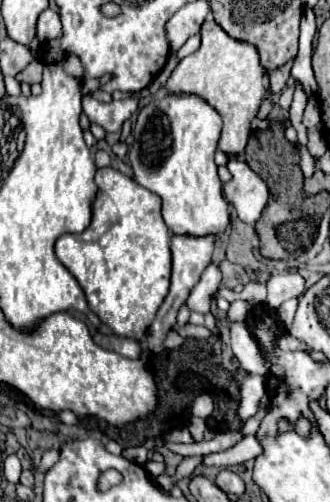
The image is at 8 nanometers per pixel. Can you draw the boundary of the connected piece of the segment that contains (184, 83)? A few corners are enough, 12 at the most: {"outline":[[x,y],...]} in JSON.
{"outline":[[212,18],[164,82],[224,122],[218,150],[242,154],[268,90],[256,48]]}

